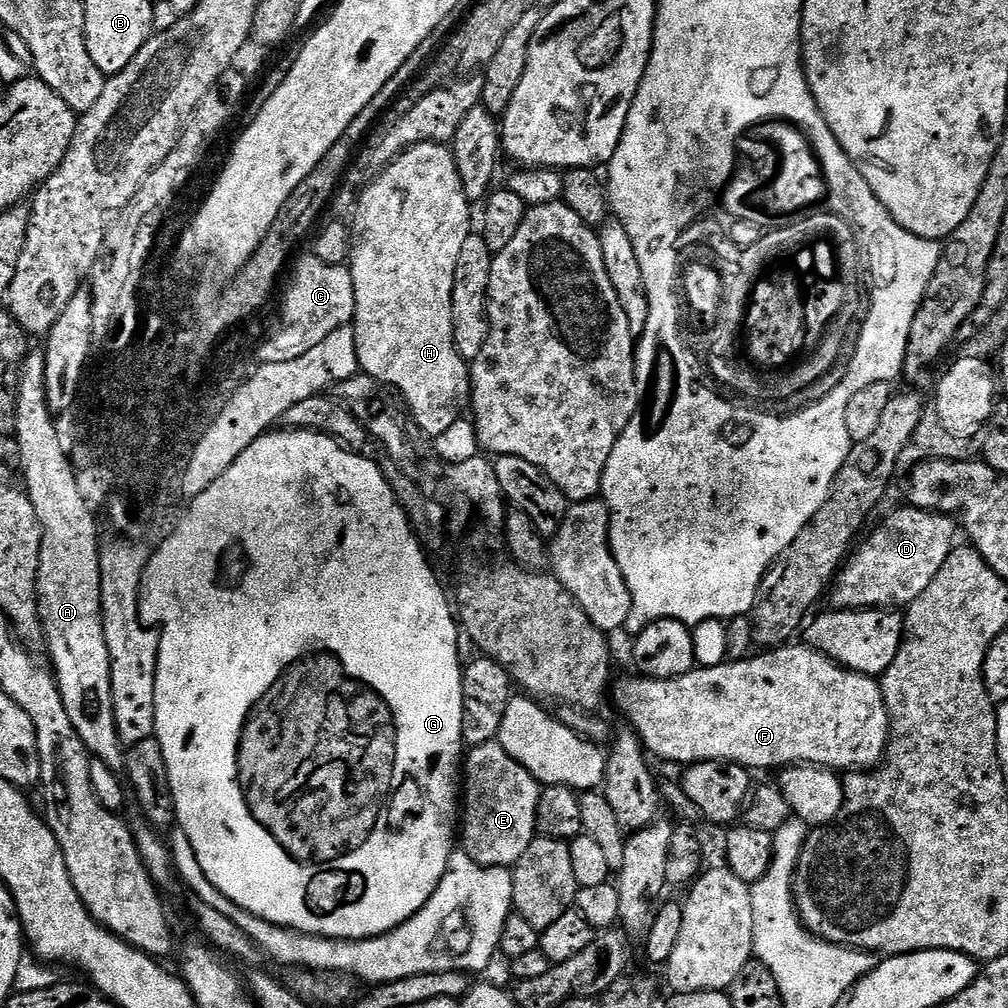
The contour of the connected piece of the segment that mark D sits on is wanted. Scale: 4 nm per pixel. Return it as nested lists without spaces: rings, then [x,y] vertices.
[[[903,506],[888,521],[885,522],[884,528],[880,528],[860,549],[857,547],[855,551],[847,557],[846,563],[841,567],[838,575],[835,577],[834,583],[830,588],[830,597],[832,596],[831,607],[836,610],[863,610],[866,608],[879,608],[881,610],[904,610],[909,604],[915,602],[922,594],[922,590],[926,590],[926,586],[930,586],[930,582],[934,582],[934,578],[938,574],[938,570],[942,570],[942,566],[946,562],[946,558],[950,558],[950,554],[957,548],[958,540],[956,540],[956,528],[958,532],[958,524],[956,524],[951,515],[943,512],[927,512],[921,508],[913,508],[911,506]]]

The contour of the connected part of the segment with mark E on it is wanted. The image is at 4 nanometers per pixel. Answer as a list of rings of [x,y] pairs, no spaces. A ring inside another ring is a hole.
[[[498,742],[483,744],[477,748],[471,749],[467,753],[466,759],[462,764],[462,850],[466,854],[470,854],[470,858],[474,858],[474,862],[478,862],[487,868],[506,868],[511,869],[522,858],[522,854],[526,854],[526,850],[530,850],[530,842],[536,839],[538,833],[536,831],[536,819],[538,818],[538,804],[540,802],[540,793],[542,785],[540,781],[535,780],[525,768],[517,762],[510,754],[506,754],[506,750]]]

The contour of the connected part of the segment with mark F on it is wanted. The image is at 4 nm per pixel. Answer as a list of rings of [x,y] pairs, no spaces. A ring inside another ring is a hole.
[[[796,642],[791,646],[785,646],[783,648],[774,648],[768,651],[765,651],[764,656],[759,656],[759,654],[753,655],[751,658],[746,660],[734,660],[731,662],[725,662],[720,665],[716,665],[713,668],[703,668],[697,667],[695,670],[686,673],[684,676],[679,676],[673,680],[652,680],[648,676],[641,676],[639,674],[632,674],[632,677],[629,680],[620,680],[615,681],[614,687],[611,689],[610,696],[616,699],[616,708],[625,716],[627,723],[630,725],[633,732],[638,734],[638,738],[643,742],[645,749],[653,757],[657,756],[660,760],[669,760],[672,764],[680,764],[679,766],[687,766],[690,764],[697,764],[698,762],[710,762],[711,760],[725,760],[731,764],[741,764],[743,768],[749,770],[755,770],[755,768],[776,768],[775,770],[783,770],[786,768],[791,768],[793,766],[815,766],[818,768],[827,768],[829,770],[871,770],[883,761],[884,754],[888,750],[888,738],[890,735],[890,721],[888,719],[888,711],[886,710],[886,702],[882,698],[882,690],[880,689],[879,683],[871,676],[862,676],[858,672],[850,672],[848,669],[843,668],[841,664],[836,664],[828,656],[824,656],[821,652],[816,652],[814,649],[805,646],[803,643]]]

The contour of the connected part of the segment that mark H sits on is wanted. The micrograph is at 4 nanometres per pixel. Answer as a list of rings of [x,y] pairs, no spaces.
[[[419,144],[406,150],[365,188],[368,189],[361,194],[360,205],[356,208],[356,224],[354,223],[354,239],[350,257],[354,302],[356,303],[356,312],[352,315],[351,326],[358,346],[358,362],[362,371],[368,376],[373,376],[375,380],[379,380],[381,385],[393,384],[404,395],[405,402],[412,407],[412,416],[416,419],[417,426],[428,435],[428,438],[434,438],[438,434],[442,434],[442,430],[454,426],[456,420],[461,419],[463,412],[460,411],[463,408],[465,411],[472,391],[470,364],[469,361],[462,358],[462,354],[458,354],[452,326],[453,276],[457,266],[458,253],[462,250],[462,242],[466,242],[466,238],[470,234],[470,228],[468,228],[470,201],[466,198],[464,187],[458,178],[458,168],[454,166],[451,147],[443,144]]]

